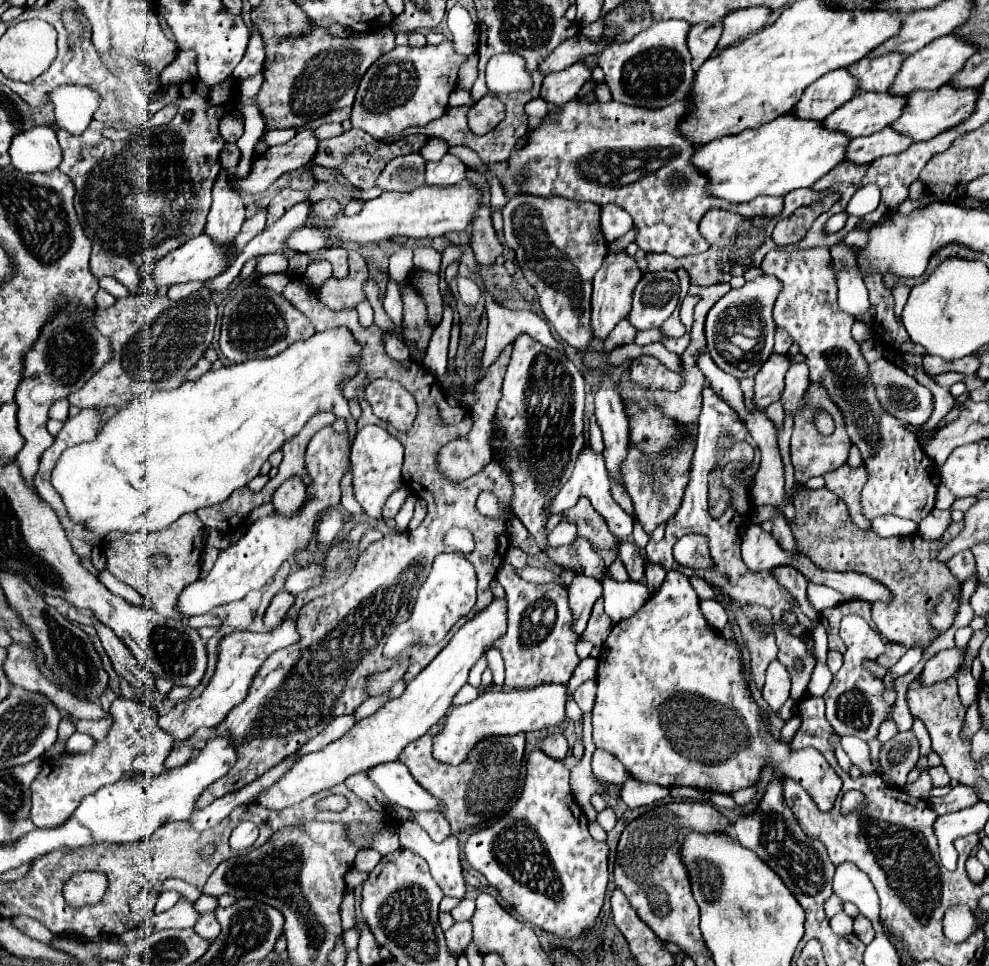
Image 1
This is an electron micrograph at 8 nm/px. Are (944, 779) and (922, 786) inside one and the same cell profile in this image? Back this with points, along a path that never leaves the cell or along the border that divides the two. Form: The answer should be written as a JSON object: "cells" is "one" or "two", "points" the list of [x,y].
{"cells":"two","points":[[926,767],[928,769],[928,774],[930,775],[931,783],[933,784],[933,786]]}

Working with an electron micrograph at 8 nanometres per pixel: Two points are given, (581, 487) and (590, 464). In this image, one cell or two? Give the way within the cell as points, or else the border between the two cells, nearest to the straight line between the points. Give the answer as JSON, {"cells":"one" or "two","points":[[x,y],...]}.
{"cells":"one","points":[[583,476]]}

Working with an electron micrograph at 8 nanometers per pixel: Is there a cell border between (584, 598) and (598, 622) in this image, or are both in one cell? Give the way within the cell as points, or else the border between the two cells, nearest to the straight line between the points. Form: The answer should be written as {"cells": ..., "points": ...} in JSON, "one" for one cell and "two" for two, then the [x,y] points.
{"cells":"two","points":[[582,637],[582,634],[584,633],[586,626],[588,625],[588,620],[590,619],[596,600],[599,600],[601,597],[603,597]]}

